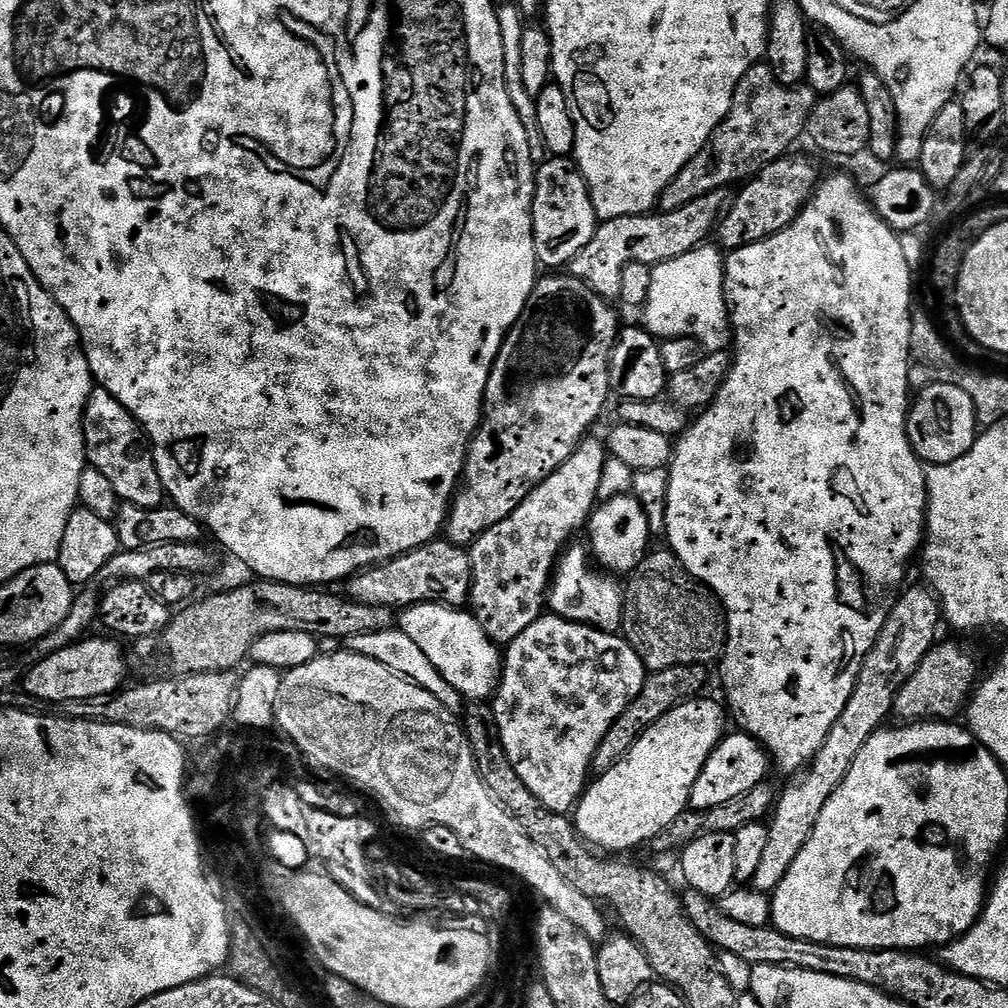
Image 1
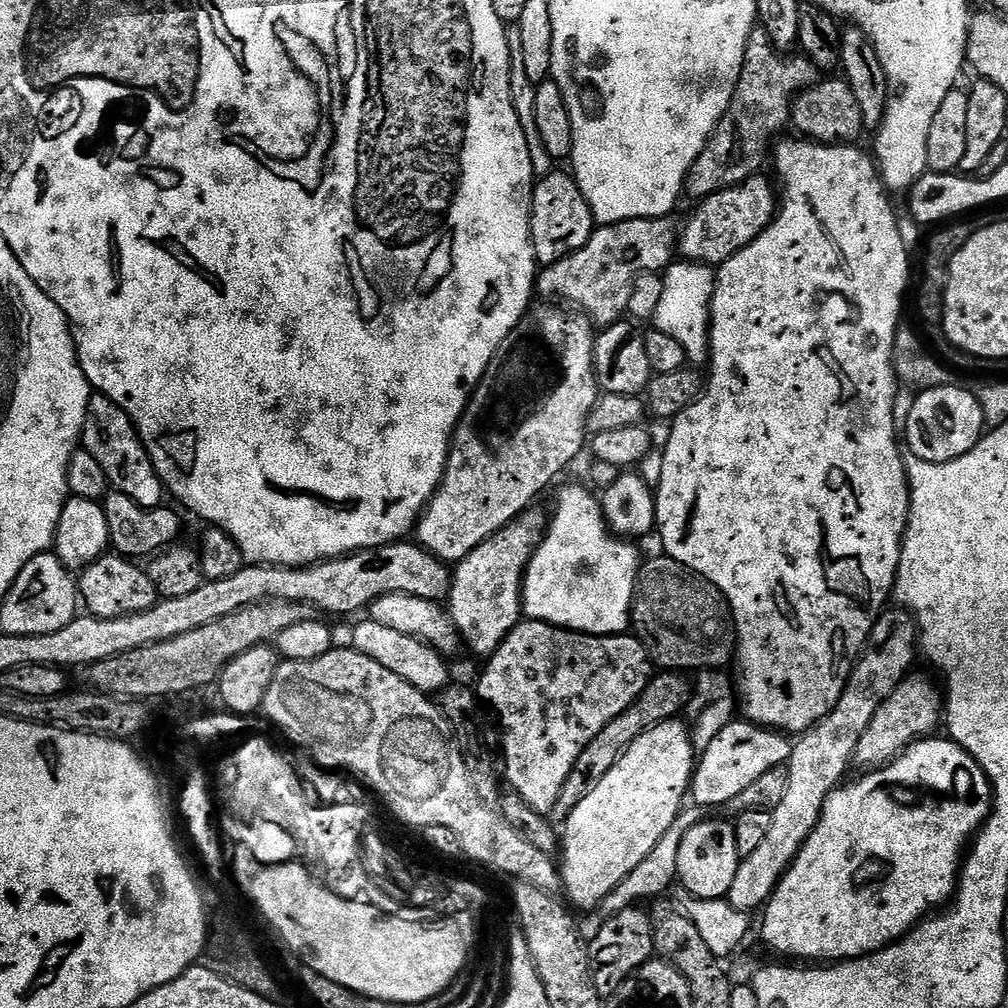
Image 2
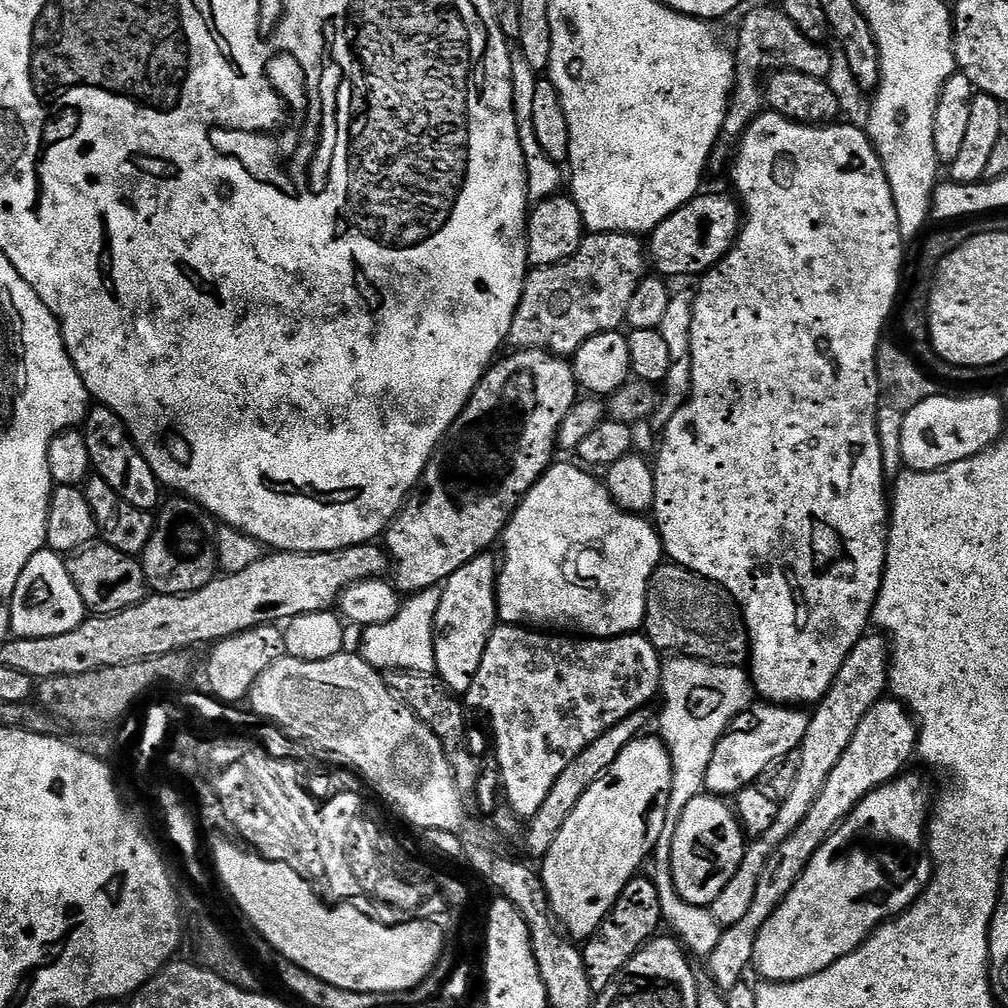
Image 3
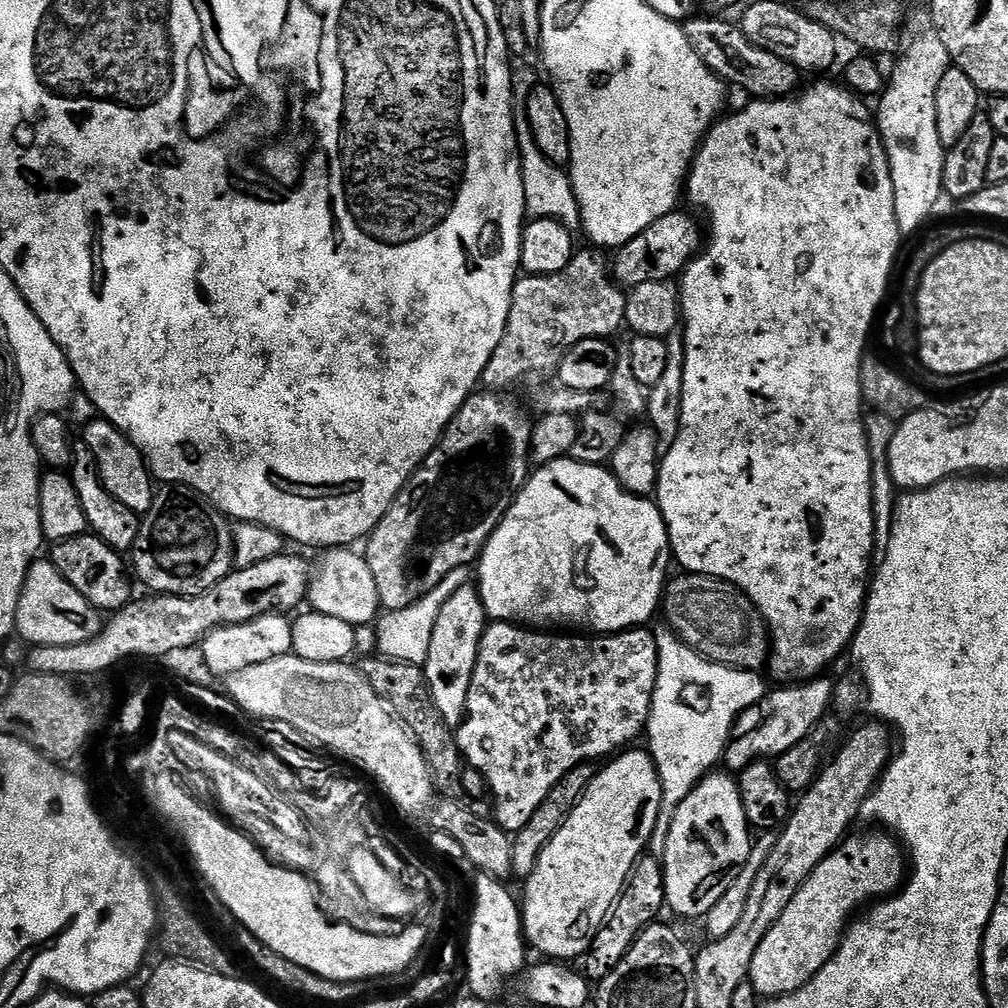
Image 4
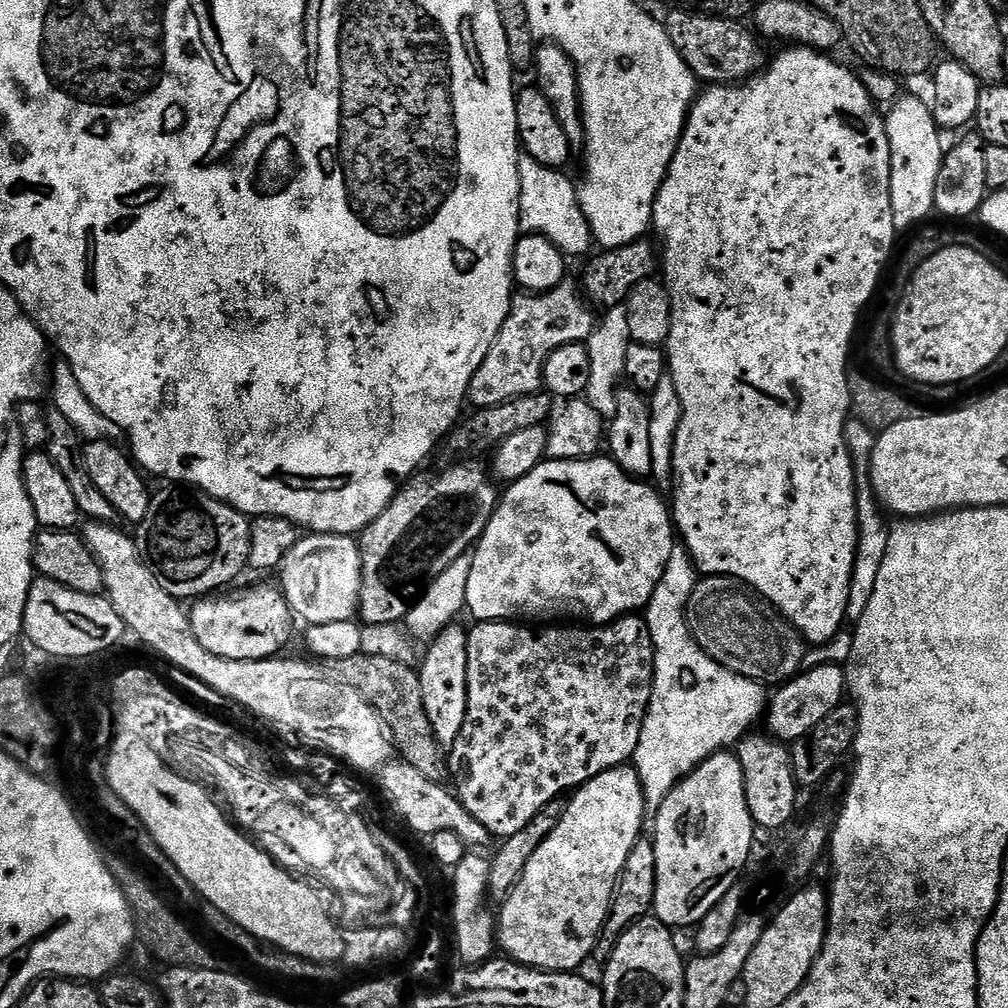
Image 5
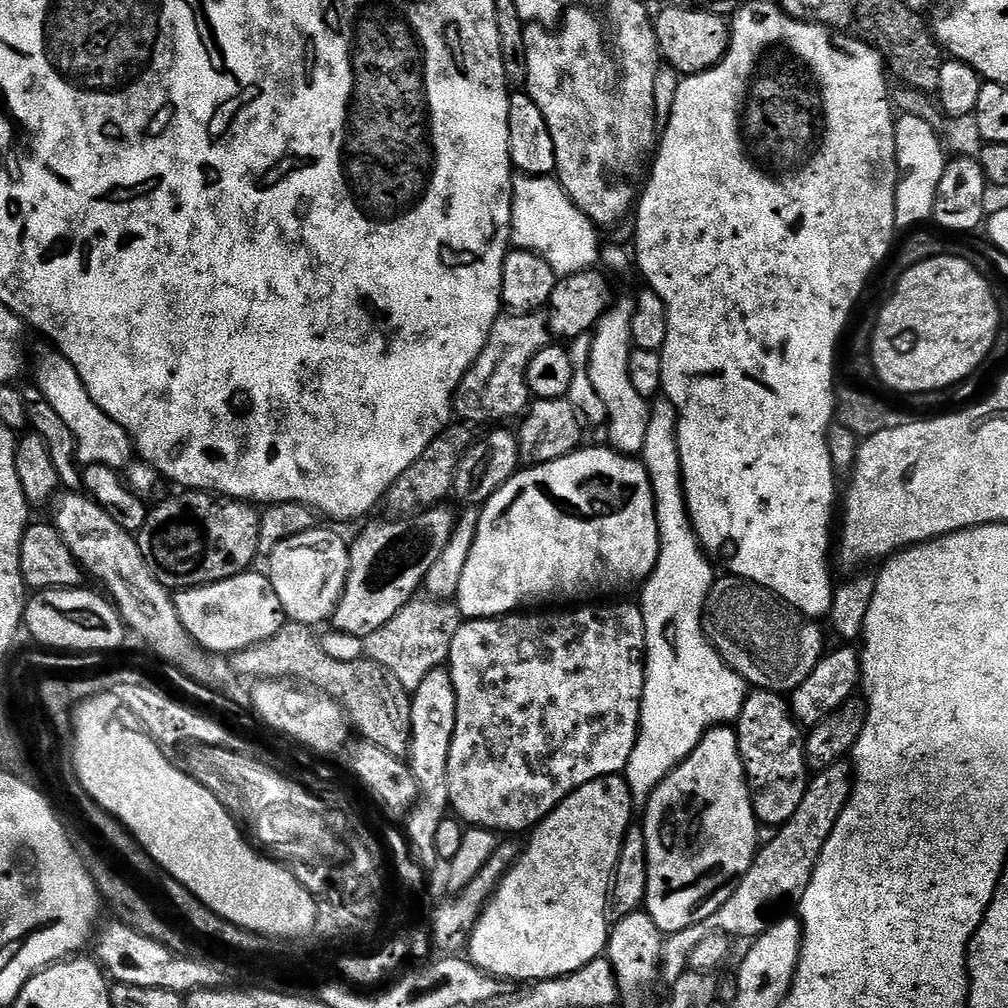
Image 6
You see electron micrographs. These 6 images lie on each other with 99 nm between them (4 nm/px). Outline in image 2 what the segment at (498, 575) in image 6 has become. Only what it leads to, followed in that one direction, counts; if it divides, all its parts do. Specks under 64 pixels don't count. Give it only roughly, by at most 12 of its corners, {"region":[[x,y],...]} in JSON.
{"region":[[580,484],[524,571],[524,616],[629,631],[642,555]]}

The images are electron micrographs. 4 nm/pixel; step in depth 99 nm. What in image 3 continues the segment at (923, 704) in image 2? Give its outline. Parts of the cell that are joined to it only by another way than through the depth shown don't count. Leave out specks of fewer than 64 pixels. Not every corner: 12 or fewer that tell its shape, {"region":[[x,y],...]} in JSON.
{"region":[[895,698],[870,706],[802,826],[770,854],[754,903],[723,929],[706,971],[721,990],[810,858],[918,752]]}

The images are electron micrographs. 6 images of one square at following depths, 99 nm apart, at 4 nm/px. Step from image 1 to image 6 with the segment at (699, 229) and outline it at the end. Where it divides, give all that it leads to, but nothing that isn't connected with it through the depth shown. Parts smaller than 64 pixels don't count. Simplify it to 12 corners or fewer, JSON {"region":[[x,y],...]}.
{"region":[[501,314],[458,386],[472,426],[523,417],[543,315]]}

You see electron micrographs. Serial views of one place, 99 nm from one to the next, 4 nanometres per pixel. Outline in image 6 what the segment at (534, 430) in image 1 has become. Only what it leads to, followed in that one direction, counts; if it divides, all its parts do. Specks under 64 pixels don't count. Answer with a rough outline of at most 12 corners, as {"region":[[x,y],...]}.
{"region":[[448,506],[372,524],[330,624],[361,638],[417,599]]}

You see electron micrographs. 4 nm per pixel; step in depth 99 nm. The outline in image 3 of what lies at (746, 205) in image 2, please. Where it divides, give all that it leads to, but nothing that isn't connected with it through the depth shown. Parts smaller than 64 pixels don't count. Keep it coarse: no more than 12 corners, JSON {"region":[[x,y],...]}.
{"region":[[697,194],[651,229],[661,277],[703,277],[740,235],[731,195]]}

